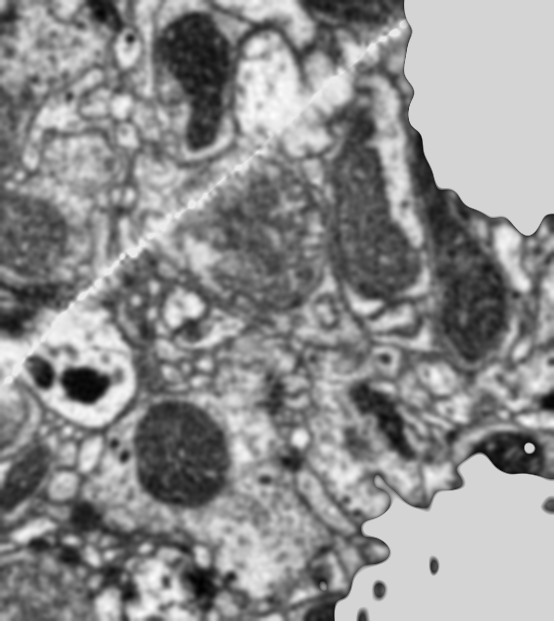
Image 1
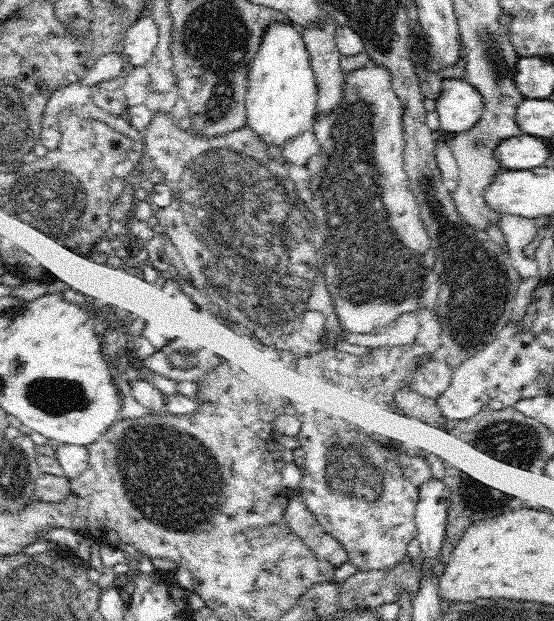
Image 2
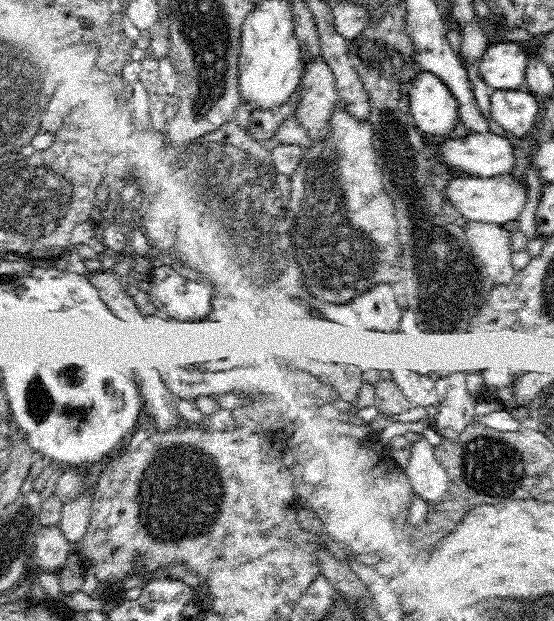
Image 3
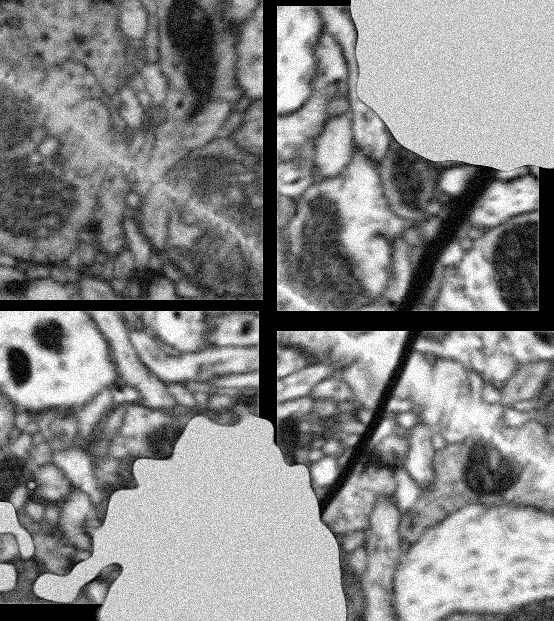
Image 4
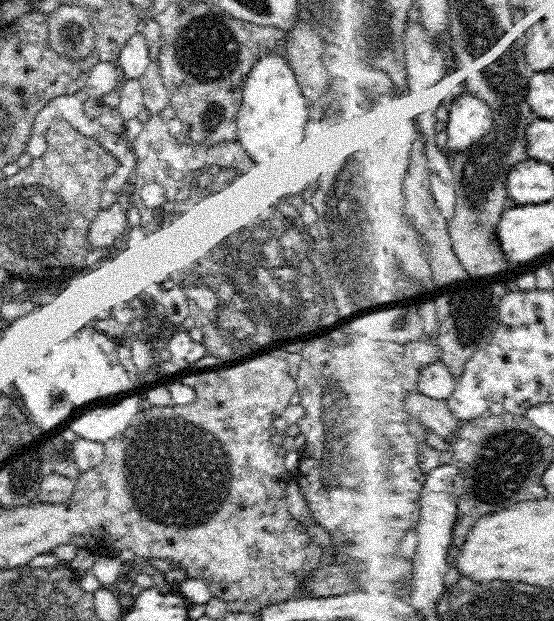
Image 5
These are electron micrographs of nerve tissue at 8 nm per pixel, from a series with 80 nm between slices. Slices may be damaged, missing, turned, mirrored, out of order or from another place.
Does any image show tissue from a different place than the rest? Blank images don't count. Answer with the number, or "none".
none

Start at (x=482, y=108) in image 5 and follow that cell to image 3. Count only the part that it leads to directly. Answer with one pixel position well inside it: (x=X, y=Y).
(x=433, y=108)

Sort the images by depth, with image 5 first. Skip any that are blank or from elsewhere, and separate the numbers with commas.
5, 2, 1, 3, 4

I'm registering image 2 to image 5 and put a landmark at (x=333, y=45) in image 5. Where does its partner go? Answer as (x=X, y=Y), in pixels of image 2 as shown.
(x=337, y=26)

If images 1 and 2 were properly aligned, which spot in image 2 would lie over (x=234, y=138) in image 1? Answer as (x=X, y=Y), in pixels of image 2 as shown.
(x=245, y=120)

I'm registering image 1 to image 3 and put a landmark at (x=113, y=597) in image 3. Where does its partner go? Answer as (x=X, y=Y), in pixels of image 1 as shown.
(x=121, y=541)

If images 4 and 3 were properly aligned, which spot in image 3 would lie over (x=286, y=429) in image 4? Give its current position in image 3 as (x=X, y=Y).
(x=278, y=423)

